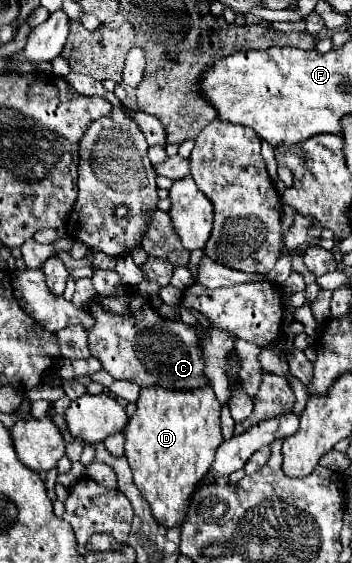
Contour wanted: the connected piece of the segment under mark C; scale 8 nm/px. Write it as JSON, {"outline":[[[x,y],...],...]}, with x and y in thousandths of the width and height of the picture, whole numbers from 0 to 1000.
{"outline":[[[366,513],[361,524],[338,528],[281,528],[253,552],[276,570],[253,588],[253,623],[327,673],[389,680],[401,691],[446,684],[543,694],[594,684],[560,588],[526,574],[480,574],[457,567],[418,545],[418,535],[389,524],[384,513]]]}

